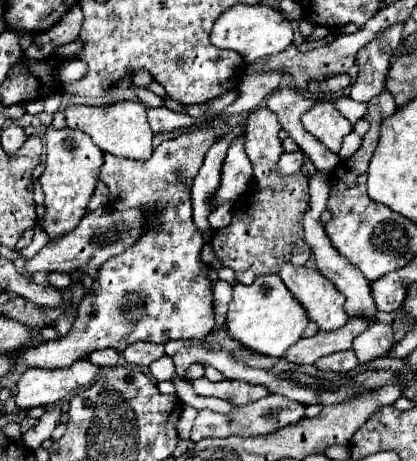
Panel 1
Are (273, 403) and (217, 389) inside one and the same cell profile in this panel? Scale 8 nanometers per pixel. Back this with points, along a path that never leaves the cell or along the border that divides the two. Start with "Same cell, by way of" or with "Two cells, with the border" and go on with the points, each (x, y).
Two cells, with the border (235, 407), (253, 404), (254, 402), (257, 402), (259, 399), (265, 398), (266, 396), (268, 396), (268, 394), (271, 393)

